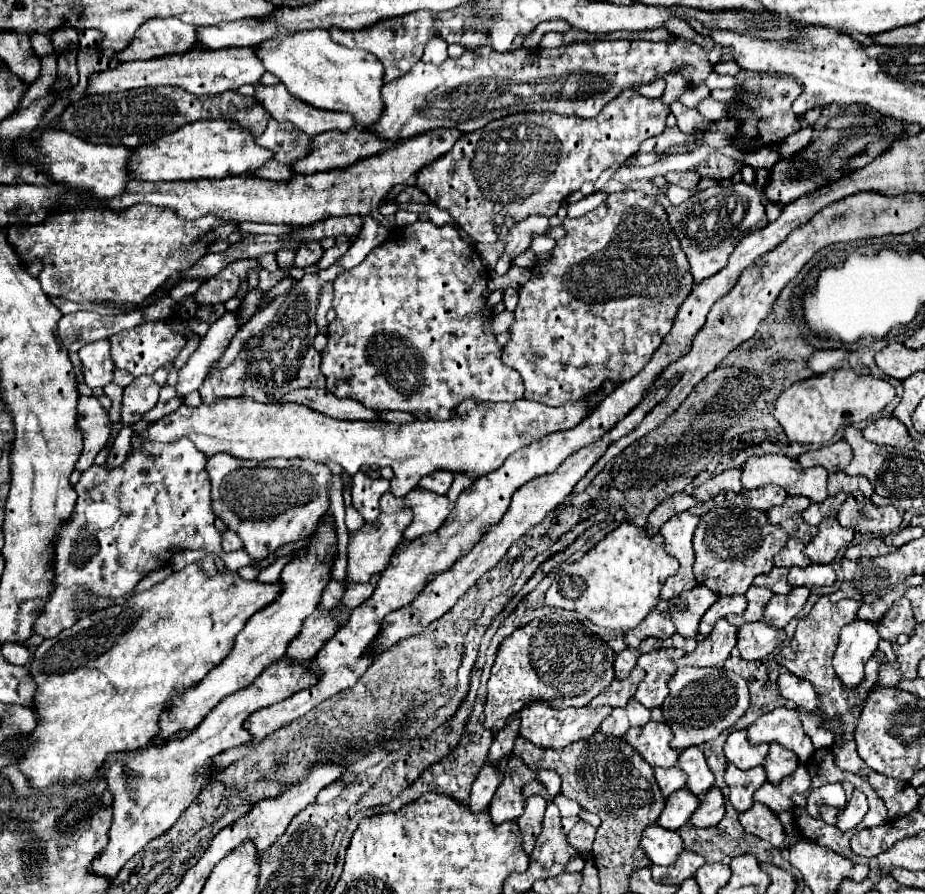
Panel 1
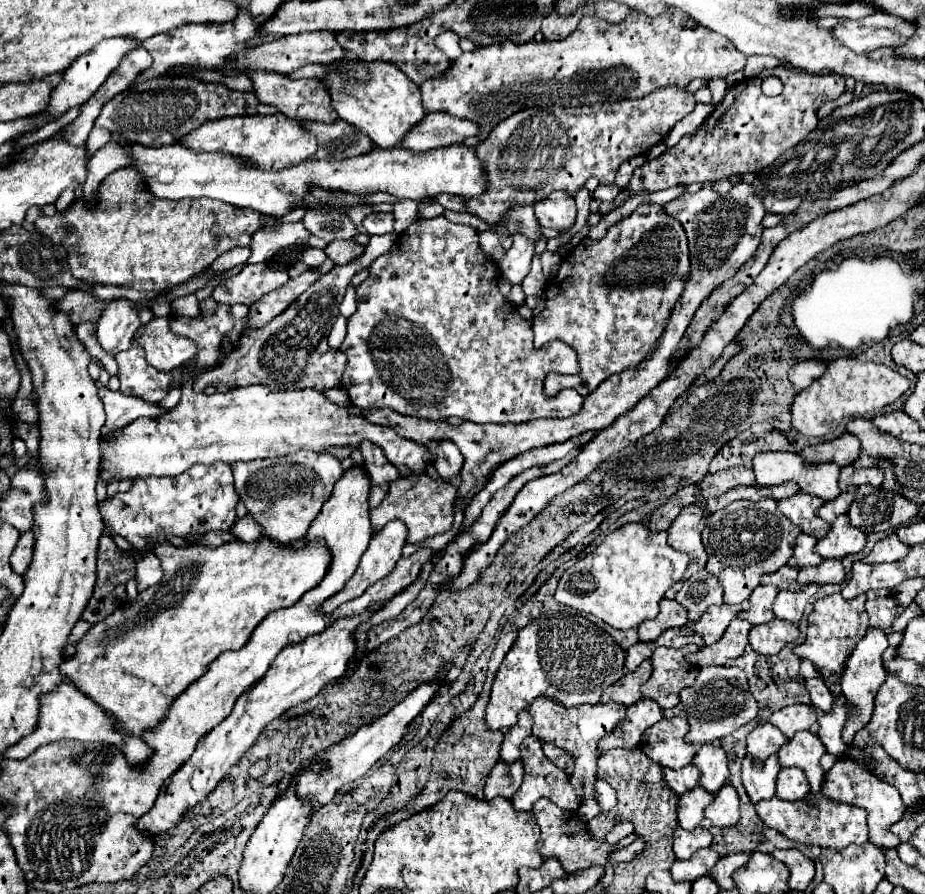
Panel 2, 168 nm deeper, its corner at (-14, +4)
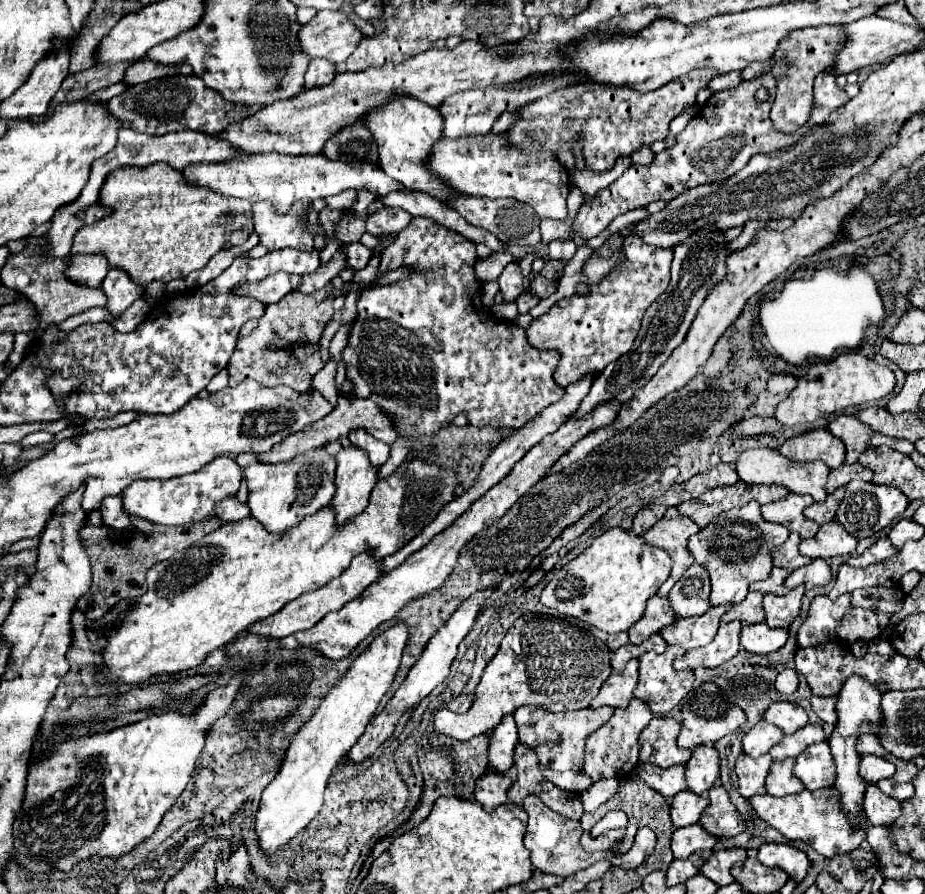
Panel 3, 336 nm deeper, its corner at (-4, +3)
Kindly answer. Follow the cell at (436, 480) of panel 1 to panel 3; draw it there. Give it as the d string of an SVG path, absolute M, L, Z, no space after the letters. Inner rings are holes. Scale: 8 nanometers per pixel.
M413 218L409 228L401 230L399 236L395 238L395 242L391 246L385 248L383 256L381 256L381 266L379 266L379 274L399 268L399 266L407 266L407 268L417 268L417 272L413 272L413 276L409 276L409 280L401 280L397 284L387 284L387 288L369 288L369 292L363 292L357 300L357 320L355 326L351 330L349 336L349 346L343 352L343 360L347 366L347 378L353 380L355 384L355 396L357 398L369 398L377 404L381 404L381 408L385 408L385 412L389 412L389 416L395 418L397 430L403 436L411 436L411 438L431 438L441 430L441 424L449 424L457 414L467 412L469 416L469 424L483 428L485 426L507 426L507 428L521 428L525 426L533 416L537 416L537 412L541 412L543 408L547 408L549 404L557 402L565 390L555 384L553 380L553 372L559 364L559 356L553 350L537 350L527 342L525 330L511 324L509 322L501 322L497 320L487 308L483 308L481 304L481 286L475 278L475 266L477 262L477 252L475 252L475 244L467 238L463 238L457 232L451 232L449 228L437 224L431 218Z

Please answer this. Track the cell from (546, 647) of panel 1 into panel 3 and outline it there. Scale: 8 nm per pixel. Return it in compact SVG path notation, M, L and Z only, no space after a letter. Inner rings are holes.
M525 614L505 634L499 652L489 660L475 688L471 708L459 716L443 708L435 714L435 728L457 740L489 734L505 714L519 706L537 706L549 712L589 708L601 684L611 674L611 652L589 630L571 620L549 614Z

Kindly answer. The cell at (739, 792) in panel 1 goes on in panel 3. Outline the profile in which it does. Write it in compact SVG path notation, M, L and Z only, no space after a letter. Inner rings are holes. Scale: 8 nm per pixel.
M741 754L735 764L735 772L739 778L739 792L743 798L751 798L755 794L765 794L765 778L771 768L771 756L765 754L761 758L751 758Z

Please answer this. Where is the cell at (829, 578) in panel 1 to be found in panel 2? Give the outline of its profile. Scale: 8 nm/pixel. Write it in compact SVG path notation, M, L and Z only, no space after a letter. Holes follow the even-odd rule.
M827 559L821 565L815 565L815 567L801 567L797 581L799 581L799 585L843 583L845 581L845 569L843 569L841 561Z

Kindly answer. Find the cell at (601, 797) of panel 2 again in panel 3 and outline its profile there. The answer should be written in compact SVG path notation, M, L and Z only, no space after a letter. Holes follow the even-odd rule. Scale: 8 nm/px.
M633 698L625 710L615 710L611 720L587 738L583 772L593 780L627 778L629 772L633 770L633 764L637 764L639 760L639 734L649 724L651 718L653 714L649 712L649 706L637 698Z

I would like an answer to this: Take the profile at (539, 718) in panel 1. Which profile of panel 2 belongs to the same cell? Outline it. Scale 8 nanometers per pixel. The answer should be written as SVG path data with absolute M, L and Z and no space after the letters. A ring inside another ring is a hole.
M539 697L531 703L529 715L533 717L533 735L569 751L575 757L575 771L571 775L571 785L577 795L587 801L595 793L595 771L597 771L597 743L605 735L609 735L617 723L625 715L625 707L619 703L597 703L597 705L577 705L577 707L563 707L561 703Z

